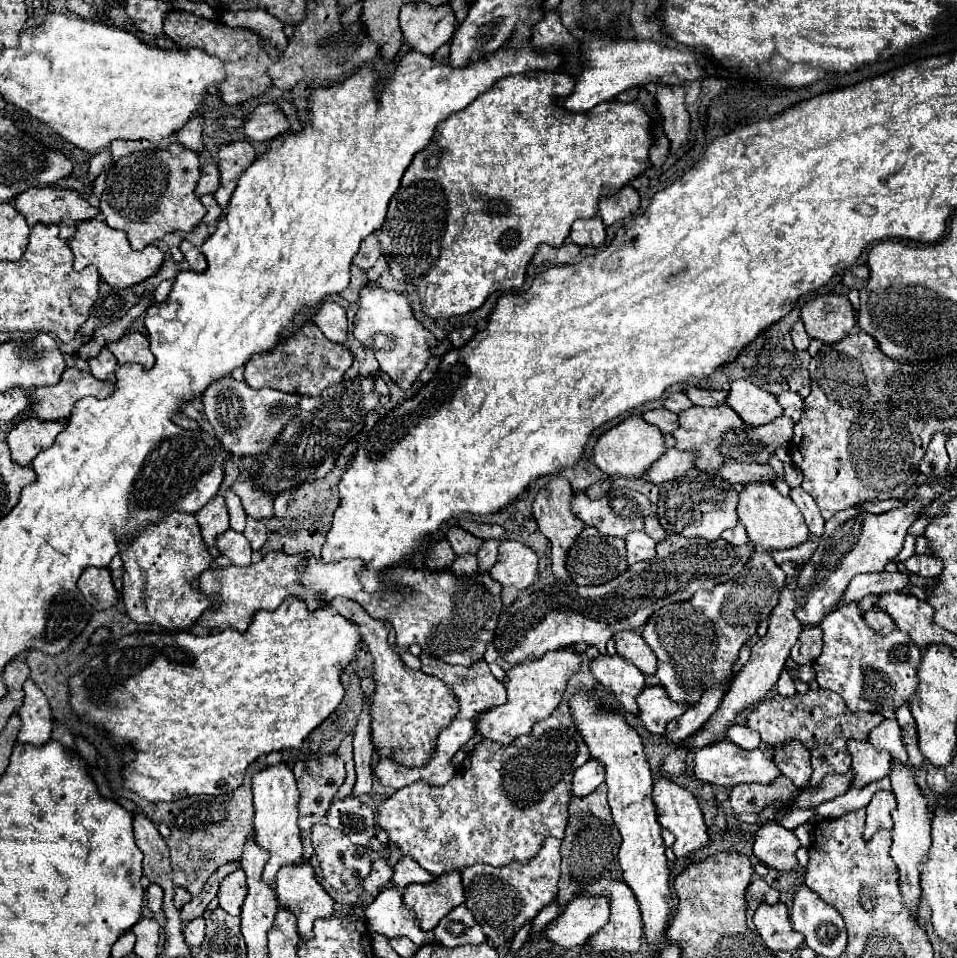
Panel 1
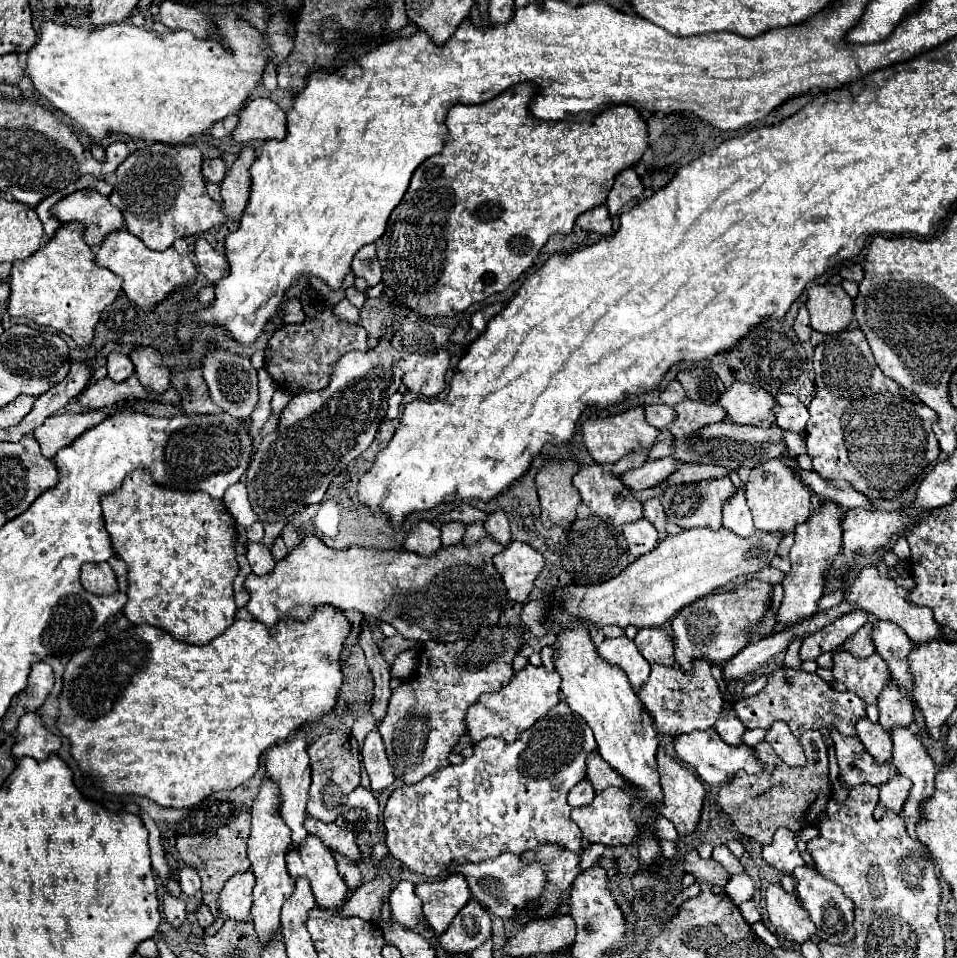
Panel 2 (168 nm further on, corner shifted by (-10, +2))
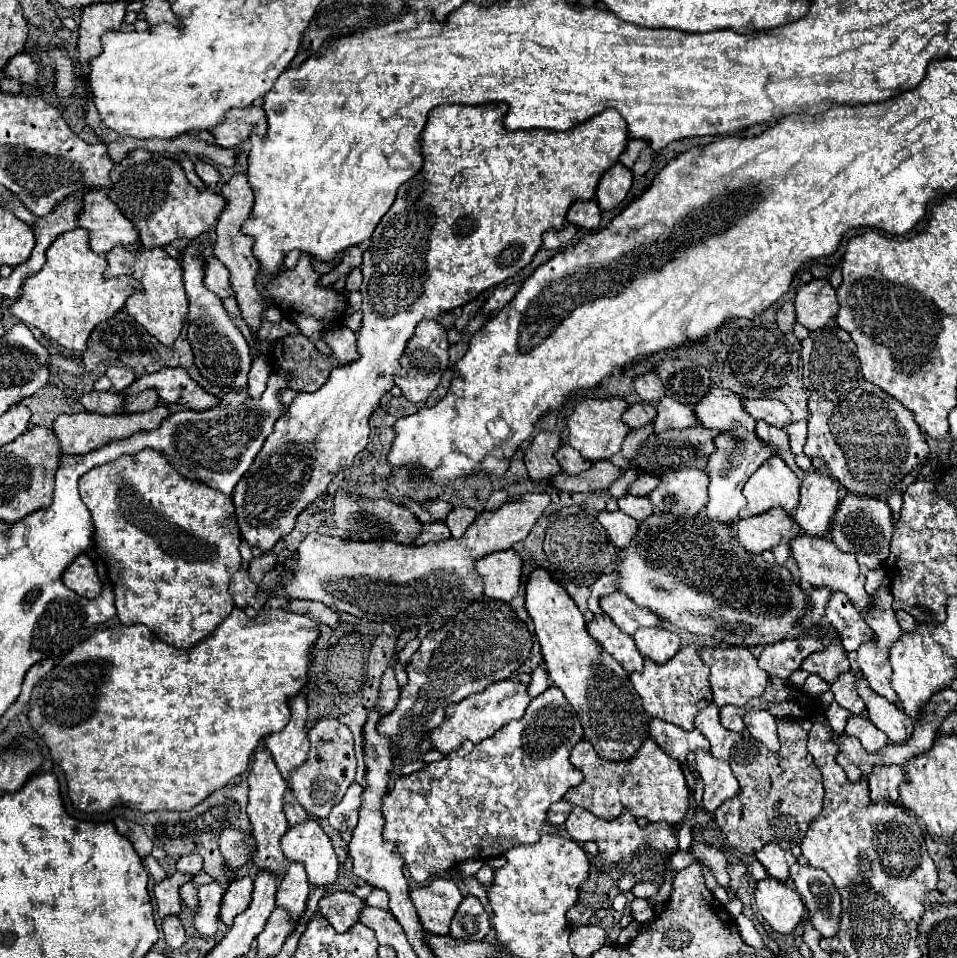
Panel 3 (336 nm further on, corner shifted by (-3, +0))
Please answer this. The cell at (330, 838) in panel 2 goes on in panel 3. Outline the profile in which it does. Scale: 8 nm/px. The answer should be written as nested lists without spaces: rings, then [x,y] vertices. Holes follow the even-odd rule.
[[[286,790],[286,794],[284,794],[284,814],[286,814],[286,820],[290,826],[298,826],[300,822],[306,822],[310,818],[308,812],[292,796],[292,790]]]

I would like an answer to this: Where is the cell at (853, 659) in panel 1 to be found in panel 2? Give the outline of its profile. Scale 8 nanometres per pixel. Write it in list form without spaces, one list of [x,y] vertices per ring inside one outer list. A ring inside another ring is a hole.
[[[837,652],[833,676],[849,692],[857,694],[865,704],[877,704],[877,696],[889,680],[889,670],[887,662],[879,654],[855,660],[855,656],[849,652]]]

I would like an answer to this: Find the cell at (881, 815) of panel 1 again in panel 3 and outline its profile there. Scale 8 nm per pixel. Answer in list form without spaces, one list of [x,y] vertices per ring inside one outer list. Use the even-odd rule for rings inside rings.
[[[876,766],[868,778],[872,802],[888,798],[890,802],[900,800],[900,784],[904,784],[904,772],[900,766]]]

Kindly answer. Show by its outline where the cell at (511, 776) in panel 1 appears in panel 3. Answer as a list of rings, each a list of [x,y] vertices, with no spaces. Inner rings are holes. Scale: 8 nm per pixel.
[[[550,686],[530,702],[522,720],[508,722],[504,730],[498,730],[492,738],[478,744],[464,742],[460,750],[446,754],[444,760],[432,762],[420,772],[400,776],[382,800],[382,814],[386,820],[384,840],[396,844],[404,868],[422,884],[458,866],[462,860],[498,858],[518,844],[538,842],[544,834],[558,836],[560,826],[548,822],[548,808],[562,800],[570,786],[582,782],[580,770],[570,762],[570,750],[582,740],[582,734],[576,710],[556,686]]]

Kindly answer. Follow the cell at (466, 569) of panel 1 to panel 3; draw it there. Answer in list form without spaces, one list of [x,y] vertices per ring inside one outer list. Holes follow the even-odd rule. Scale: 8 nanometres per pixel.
[[[464,506],[454,508],[452,514],[448,514],[448,518],[446,518],[446,524],[452,532],[452,538],[460,538],[474,520],[476,520],[476,512],[472,508],[464,508]]]

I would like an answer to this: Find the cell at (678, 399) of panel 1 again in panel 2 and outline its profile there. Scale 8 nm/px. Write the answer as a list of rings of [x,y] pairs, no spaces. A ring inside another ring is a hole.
[[[671,380],[667,384],[667,388],[661,392],[661,400],[663,400],[663,404],[669,404],[669,406],[675,406],[679,400],[685,400],[683,386],[677,380]]]

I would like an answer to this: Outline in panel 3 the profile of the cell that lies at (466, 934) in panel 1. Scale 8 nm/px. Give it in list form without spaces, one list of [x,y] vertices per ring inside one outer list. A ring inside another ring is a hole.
[[[466,896],[450,924],[450,936],[456,940],[484,940],[490,932],[490,920],[476,896]]]

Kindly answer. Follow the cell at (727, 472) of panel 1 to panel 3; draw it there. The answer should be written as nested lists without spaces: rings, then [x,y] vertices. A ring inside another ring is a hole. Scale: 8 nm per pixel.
[[[642,474],[628,490],[628,494],[632,496],[648,496],[656,486],[660,484],[660,476],[656,474]]]

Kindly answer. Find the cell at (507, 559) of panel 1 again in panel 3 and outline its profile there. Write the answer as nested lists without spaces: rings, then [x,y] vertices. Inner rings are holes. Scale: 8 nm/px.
[[[514,548],[488,554],[476,562],[476,570],[484,578],[484,594],[504,602],[510,602],[518,594],[522,568],[524,560]]]

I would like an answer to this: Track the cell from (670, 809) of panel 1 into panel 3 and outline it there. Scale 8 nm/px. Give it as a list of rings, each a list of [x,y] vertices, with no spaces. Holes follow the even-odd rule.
[[[580,740],[570,754],[574,766],[584,774],[582,784],[566,792],[566,800],[574,806],[582,806],[600,818],[616,818],[624,808],[630,808],[636,818],[648,818],[648,822],[682,822],[690,806],[690,790],[686,786],[680,764],[670,758],[654,740],[646,740],[630,762],[610,762],[600,758],[588,740]]]

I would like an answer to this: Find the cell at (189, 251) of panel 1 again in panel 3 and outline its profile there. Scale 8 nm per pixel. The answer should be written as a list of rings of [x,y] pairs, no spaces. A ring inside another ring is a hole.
[[[206,256],[206,266],[204,266],[204,284],[208,290],[218,294],[220,298],[232,296],[232,288],[228,284],[228,270],[222,266],[222,262],[214,256]]]

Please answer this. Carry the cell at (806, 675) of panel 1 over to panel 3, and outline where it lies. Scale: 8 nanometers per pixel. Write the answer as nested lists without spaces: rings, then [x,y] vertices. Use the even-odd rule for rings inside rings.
[[[840,642],[830,644],[824,650],[810,654],[802,662],[802,670],[810,672],[810,674],[820,674],[828,684],[832,684],[838,678],[838,674],[850,670],[848,652],[844,650],[844,646]]]

